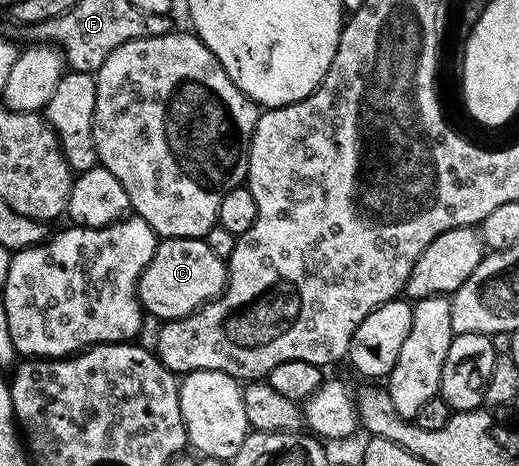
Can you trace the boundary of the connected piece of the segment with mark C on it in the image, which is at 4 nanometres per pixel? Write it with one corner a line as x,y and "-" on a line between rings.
159,239
156,250
152,254
152,262
148,262
148,266
138,279
138,301
142,304
143,313
155,315
162,322
191,316
195,310
203,308
209,300
215,300
226,289
227,267
227,261
216,258
216,254
212,254
212,246
208,246
205,239

